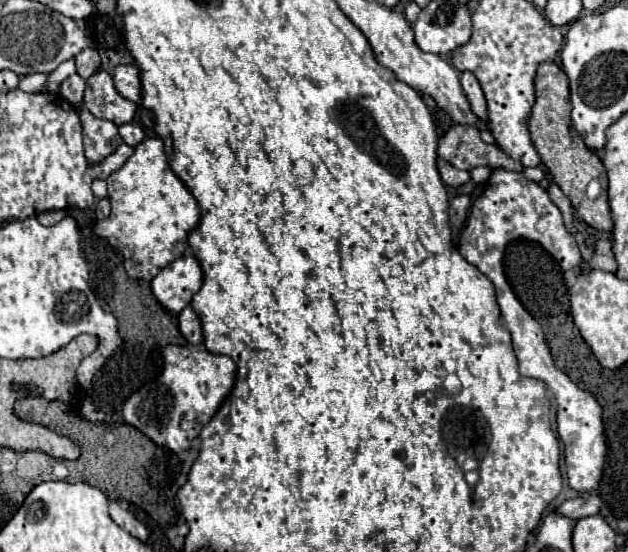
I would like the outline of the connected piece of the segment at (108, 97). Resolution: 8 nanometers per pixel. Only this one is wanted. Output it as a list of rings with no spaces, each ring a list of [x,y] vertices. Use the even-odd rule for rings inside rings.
[[[96,71],[88,81],[84,89],[84,101],[80,105],[82,109],[88,109],[92,115],[100,119],[108,119],[114,125],[130,123],[136,115],[136,103],[124,99],[114,89],[112,75],[106,71]]]

